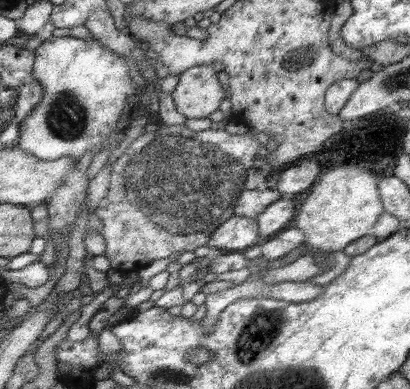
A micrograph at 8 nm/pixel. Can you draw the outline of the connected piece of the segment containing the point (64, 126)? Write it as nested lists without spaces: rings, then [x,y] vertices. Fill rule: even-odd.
[[[51,36],[35,51],[34,77],[44,87],[43,99],[38,107],[20,125],[17,146],[43,161],[71,157],[81,159],[86,151],[100,151],[117,138],[117,124],[123,114],[126,99],[136,87],[129,77],[129,69],[118,55],[108,53],[105,46],[91,40],[71,36]]]

